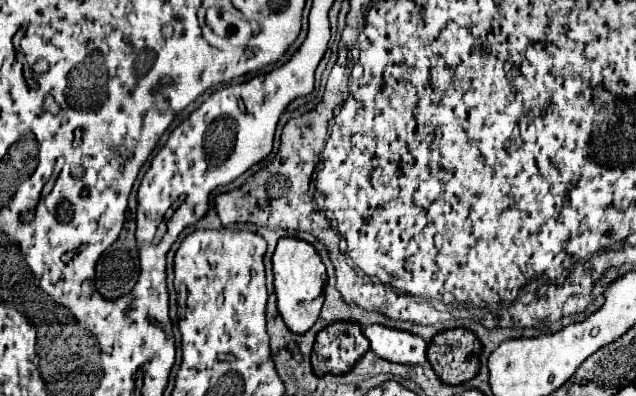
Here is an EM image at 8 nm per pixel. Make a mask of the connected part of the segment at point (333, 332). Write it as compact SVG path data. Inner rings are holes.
M335 322L329 324L327 328L323 328L317 334L315 346L313 346L313 356L311 356L311 364L313 364L313 372L317 376L323 374L347 374L355 362L367 352L367 338L363 336L363 328L355 322Z

